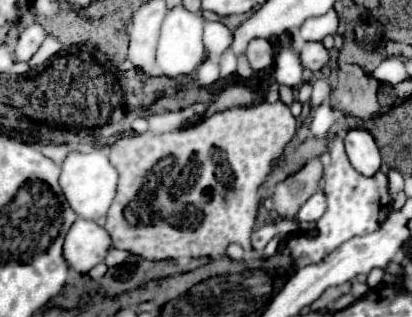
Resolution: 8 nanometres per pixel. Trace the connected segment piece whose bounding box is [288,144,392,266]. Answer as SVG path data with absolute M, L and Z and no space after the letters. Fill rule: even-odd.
M330 144L330 154L332 154L332 162L324 170L324 188L322 188L324 194L316 192L314 196L310 196L306 200L306 204L298 210L298 214L294 214L290 218L292 222L316 222L324 214L318 220L318 228L316 228L318 234L314 234L314 236L304 234L304 236L294 236L288 240L288 250L290 250L296 266L306 266L306 264L324 260L324 256L328 256L332 250L342 246L346 240L350 240L354 236L364 236L364 234L370 234L372 230L376 230L380 226L380 222L384 222L384 218L390 214L392 198L388 192L386 174L382 170L378 170L374 176L364 176L364 174L356 172L352 168L352 164L348 162L342 146Z

